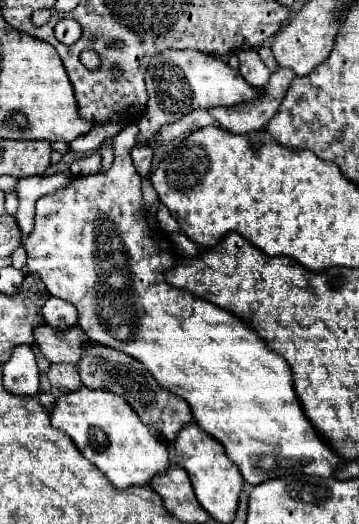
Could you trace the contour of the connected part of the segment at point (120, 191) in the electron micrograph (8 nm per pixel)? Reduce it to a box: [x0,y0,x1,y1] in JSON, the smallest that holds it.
[22,126,342,486]

